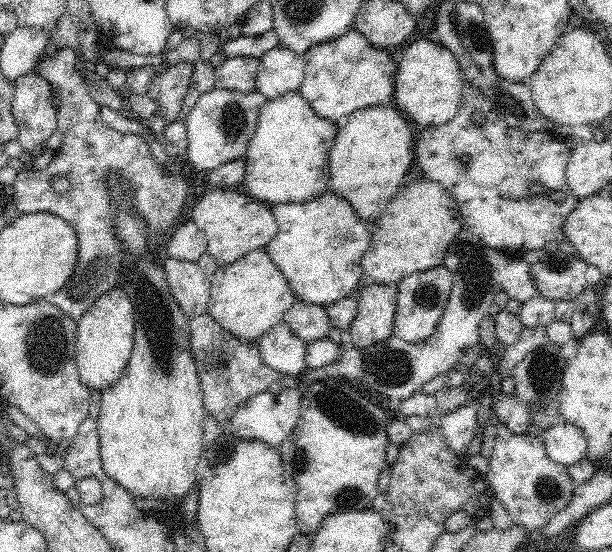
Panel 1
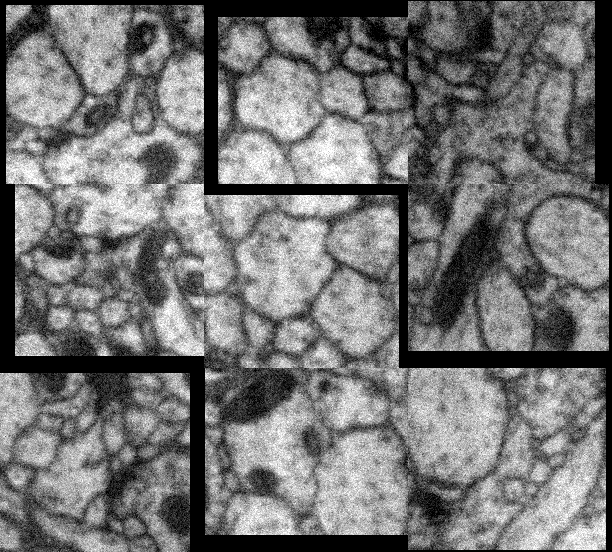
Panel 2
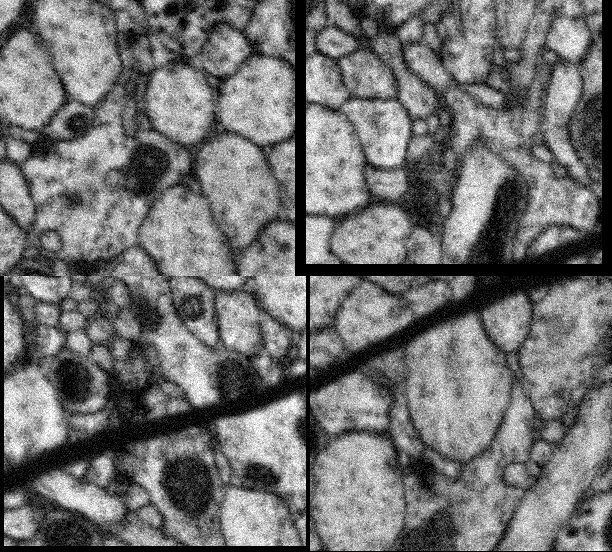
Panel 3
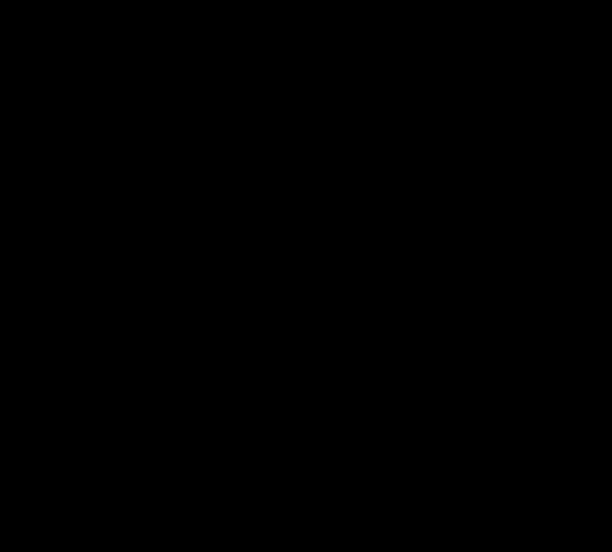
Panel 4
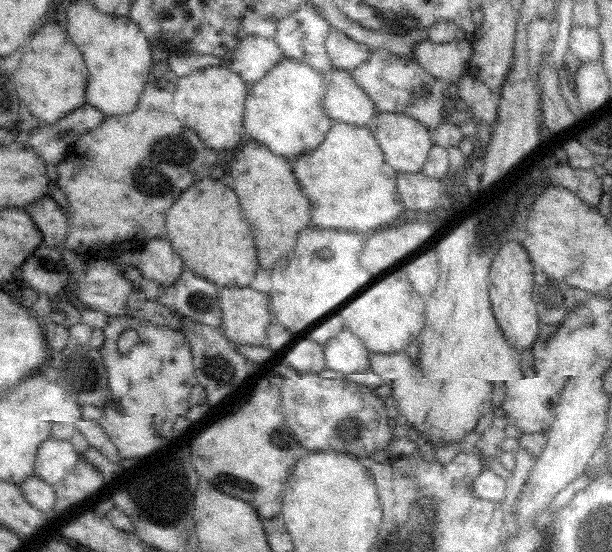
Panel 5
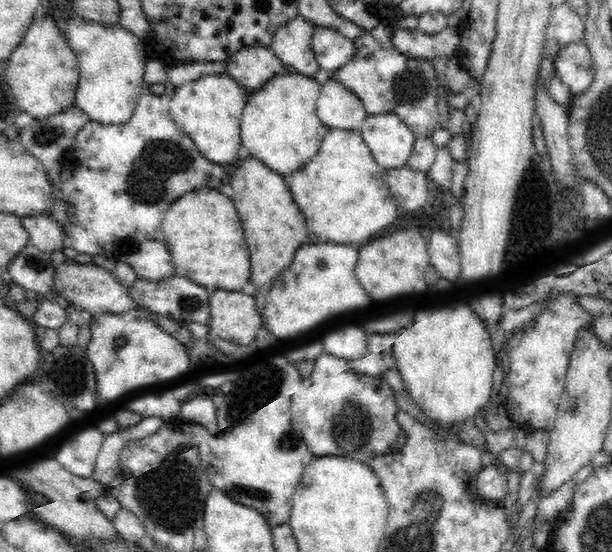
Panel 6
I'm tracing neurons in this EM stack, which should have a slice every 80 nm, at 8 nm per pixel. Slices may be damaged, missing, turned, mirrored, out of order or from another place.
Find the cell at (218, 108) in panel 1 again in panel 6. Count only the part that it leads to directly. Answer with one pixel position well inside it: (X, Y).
(389, 140)

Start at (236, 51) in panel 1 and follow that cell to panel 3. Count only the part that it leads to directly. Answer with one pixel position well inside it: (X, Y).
(331, 41)

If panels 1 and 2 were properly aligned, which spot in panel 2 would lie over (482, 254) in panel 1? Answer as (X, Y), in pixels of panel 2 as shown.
(144, 242)

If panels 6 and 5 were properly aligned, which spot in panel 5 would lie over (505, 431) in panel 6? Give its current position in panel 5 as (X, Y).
(501, 438)

